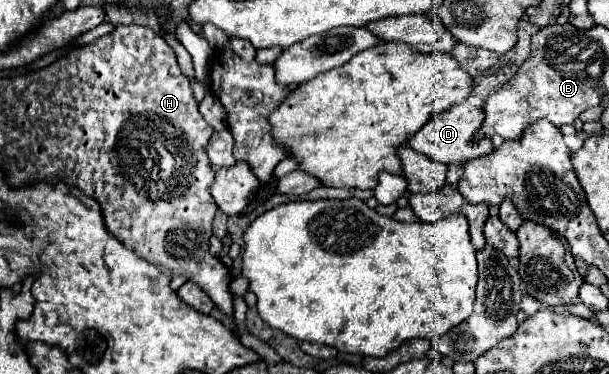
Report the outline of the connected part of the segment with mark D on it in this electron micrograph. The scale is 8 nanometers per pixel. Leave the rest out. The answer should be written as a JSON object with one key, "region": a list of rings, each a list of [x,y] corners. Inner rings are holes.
{"region":[[[469,102],[455,104],[449,110],[443,110],[443,112],[435,114],[435,116],[431,116],[431,120],[417,134],[413,134],[409,138],[409,146],[415,148],[421,154],[427,154],[427,156],[443,162],[443,164],[463,166],[467,160],[473,160],[477,156],[487,156],[487,154],[491,154],[495,150],[490,139],[476,140],[475,138],[477,130],[483,124],[483,118],[485,118],[485,112],[481,108],[471,106]]]}

